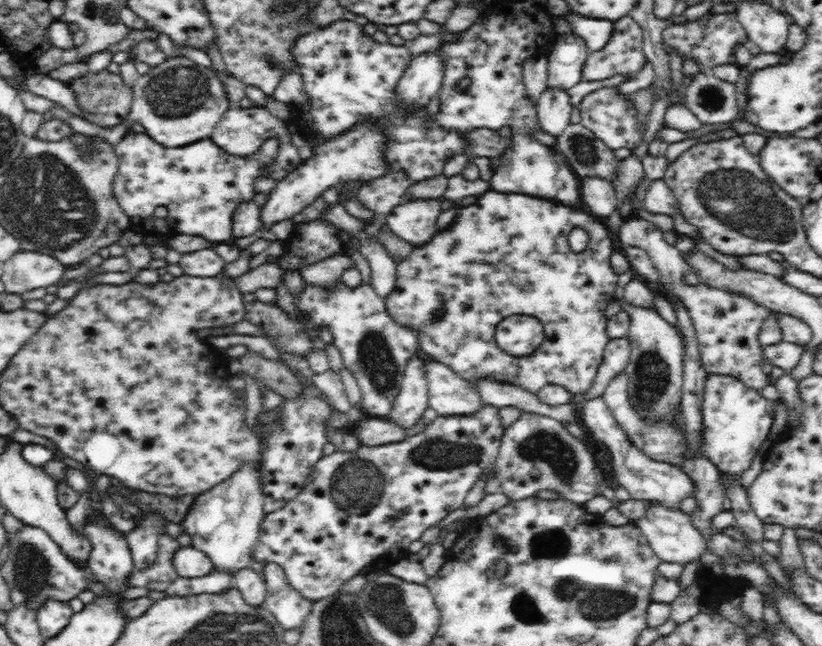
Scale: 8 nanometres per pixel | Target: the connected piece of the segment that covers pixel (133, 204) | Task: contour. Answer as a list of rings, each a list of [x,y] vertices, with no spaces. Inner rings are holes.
[[[129,131],[122,141],[114,146],[119,169],[113,180],[113,195],[121,210],[128,216],[130,227],[140,234],[162,238],[171,238],[179,234],[198,236],[206,239],[213,247],[233,237],[233,215],[237,206],[254,198],[254,180],[262,177],[265,169],[274,163],[278,148],[279,141],[272,138],[264,142],[258,154],[238,156],[227,154],[212,139],[200,139],[199,142],[184,147],[164,147],[146,133],[136,134]],[[158,206],[168,209],[168,218],[165,220],[154,217],[154,210]]]

